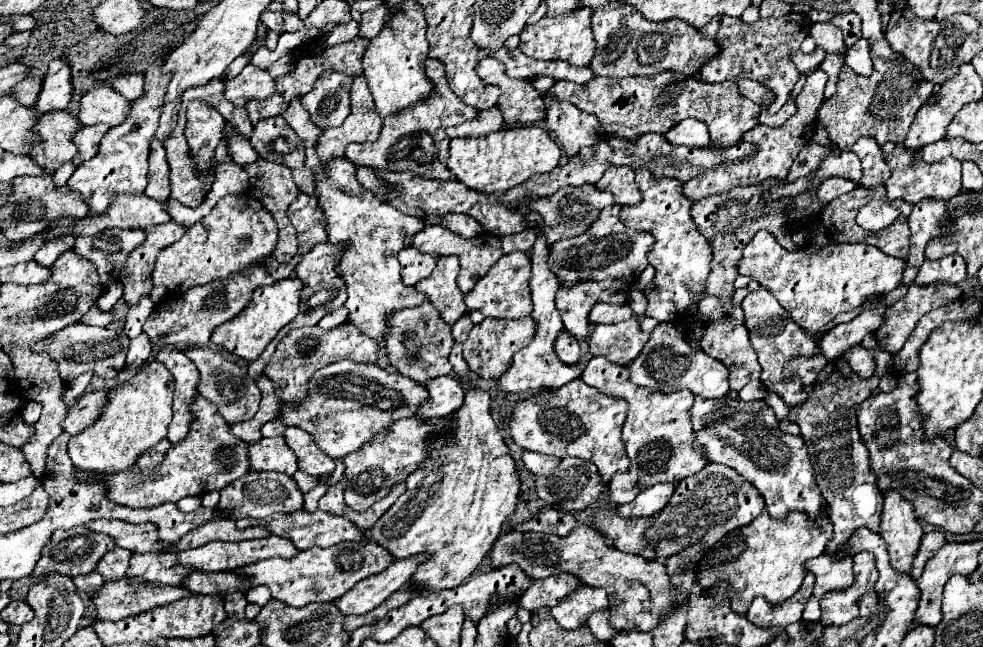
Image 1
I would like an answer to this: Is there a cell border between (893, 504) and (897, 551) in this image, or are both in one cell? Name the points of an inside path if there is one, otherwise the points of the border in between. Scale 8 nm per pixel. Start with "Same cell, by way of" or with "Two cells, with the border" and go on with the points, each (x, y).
Same cell, by way of (901, 528)

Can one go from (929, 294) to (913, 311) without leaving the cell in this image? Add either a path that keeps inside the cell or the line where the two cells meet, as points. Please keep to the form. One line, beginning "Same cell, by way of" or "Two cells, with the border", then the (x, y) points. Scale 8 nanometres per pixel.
Same cell, by way of (918, 311)

